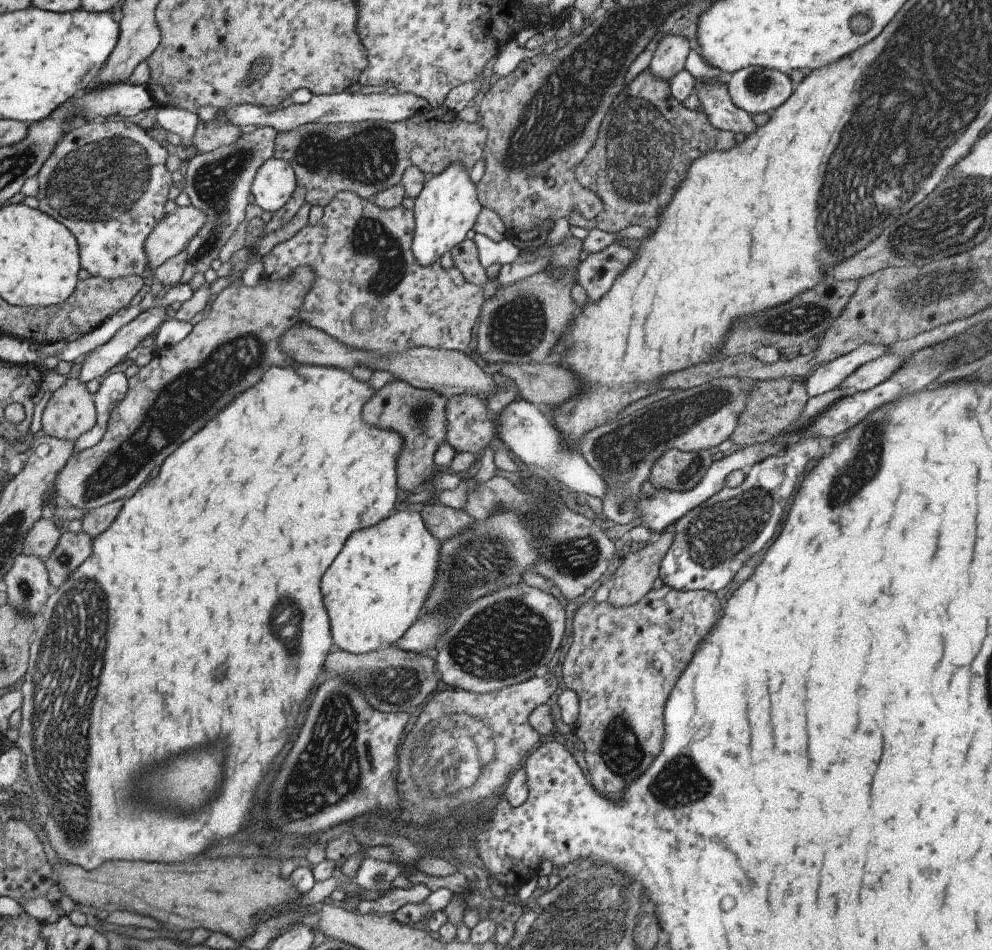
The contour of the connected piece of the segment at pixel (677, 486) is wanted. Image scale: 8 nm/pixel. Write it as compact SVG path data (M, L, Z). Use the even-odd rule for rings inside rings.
M675 449L664 453L653 463L648 480L655 489L685 492L692 489L711 464L708 452L701 452L701 466L689 466L697 460L697 451L684 453Z

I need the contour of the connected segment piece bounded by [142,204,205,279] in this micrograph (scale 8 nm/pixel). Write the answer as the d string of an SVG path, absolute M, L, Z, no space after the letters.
M190 204L184 207L177 206L173 212L165 213L162 219L155 223L142 246L147 262L147 279L165 259L185 250L189 239L204 221L203 213Z

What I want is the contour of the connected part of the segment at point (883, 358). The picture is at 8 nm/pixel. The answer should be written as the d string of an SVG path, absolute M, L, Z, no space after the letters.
M881 355L853 369L853 372L850 372L835 387L842 389L847 394L870 389L876 384L882 383L896 368L899 368L902 360L908 356Z

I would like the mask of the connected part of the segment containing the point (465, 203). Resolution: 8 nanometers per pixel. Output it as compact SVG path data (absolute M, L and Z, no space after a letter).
M450 161L444 167L444 170L423 183L412 208L414 233L411 252L420 266L424 267L429 267L435 261L439 262L440 254L451 250L465 238L482 207L478 201L476 184L469 178L463 164Z

